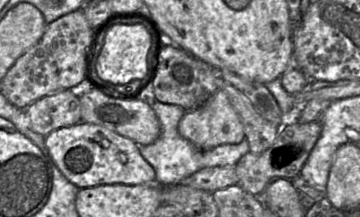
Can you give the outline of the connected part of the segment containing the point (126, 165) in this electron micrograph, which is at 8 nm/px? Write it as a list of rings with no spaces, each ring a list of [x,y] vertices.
[[[80,122],[45,136],[45,144],[56,166],[79,189],[109,184],[145,185],[156,183],[154,168],[129,138],[98,124]]]

